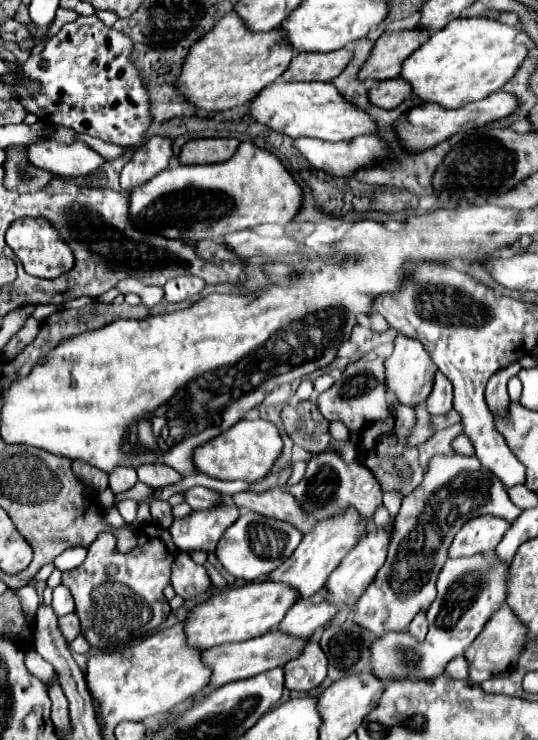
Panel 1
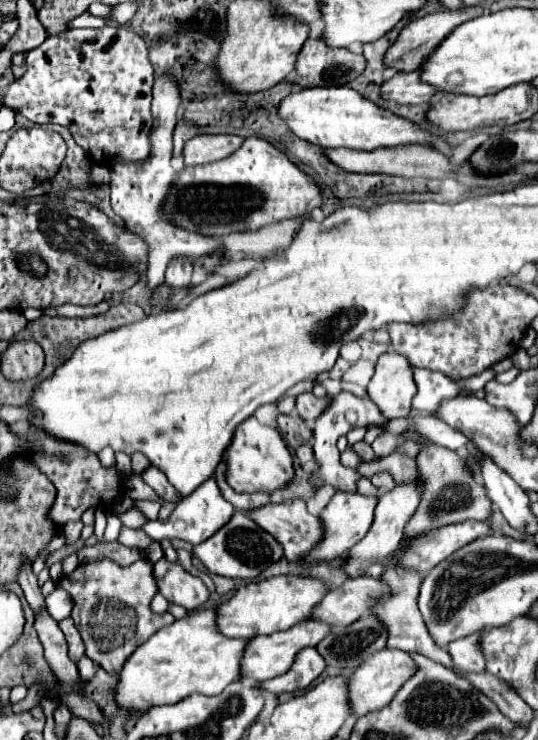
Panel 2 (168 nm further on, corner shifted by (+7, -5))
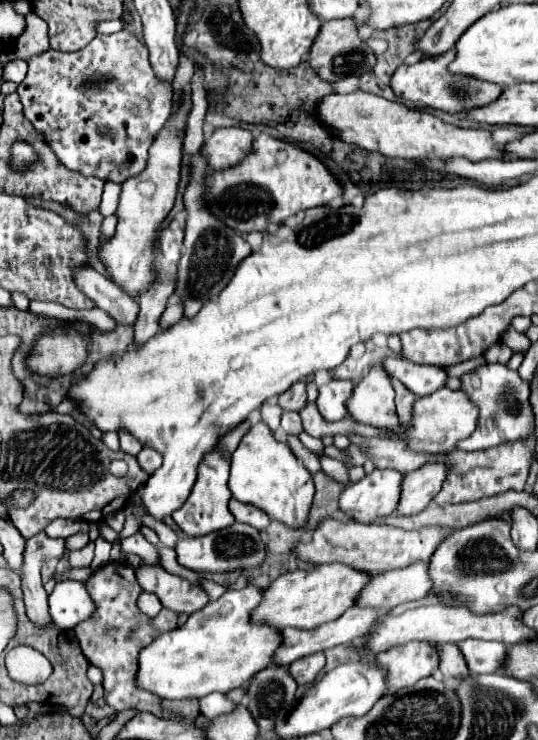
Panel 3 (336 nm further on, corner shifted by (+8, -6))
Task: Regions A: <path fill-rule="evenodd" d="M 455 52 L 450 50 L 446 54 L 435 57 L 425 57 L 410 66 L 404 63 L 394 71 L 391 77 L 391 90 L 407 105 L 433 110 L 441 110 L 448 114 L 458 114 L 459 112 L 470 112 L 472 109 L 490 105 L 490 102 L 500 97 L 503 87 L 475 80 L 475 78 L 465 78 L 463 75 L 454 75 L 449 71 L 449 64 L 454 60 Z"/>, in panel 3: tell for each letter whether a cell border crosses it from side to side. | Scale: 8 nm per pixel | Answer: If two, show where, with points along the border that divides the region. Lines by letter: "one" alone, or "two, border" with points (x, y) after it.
A: one

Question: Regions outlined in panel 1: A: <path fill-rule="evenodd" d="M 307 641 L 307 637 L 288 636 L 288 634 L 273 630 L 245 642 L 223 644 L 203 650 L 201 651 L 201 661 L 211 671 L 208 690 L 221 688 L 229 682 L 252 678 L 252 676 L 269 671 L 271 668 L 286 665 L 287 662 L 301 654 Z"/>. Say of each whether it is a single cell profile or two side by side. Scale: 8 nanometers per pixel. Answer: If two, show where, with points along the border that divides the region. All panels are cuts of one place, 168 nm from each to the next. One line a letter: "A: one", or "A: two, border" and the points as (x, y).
A: one

